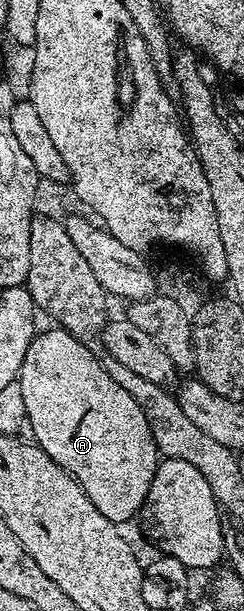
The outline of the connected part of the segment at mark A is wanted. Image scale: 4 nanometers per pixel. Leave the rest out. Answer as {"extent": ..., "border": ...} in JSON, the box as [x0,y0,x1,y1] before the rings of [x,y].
{"extent":[18,327,158,523],"border":[[[59,327],[51,328],[45,333],[44,330],[37,332],[26,351],[26,359],[22,359],[18,380],[22,387],[27,428],[32,428],[35,444],[80,484],[90,503],[94,503],[106,519],[117,523],[125,523],[131,517],[133,520],[144,506],[146,491],[150,491],[150,479],[154,479],[158,464],[156,444],[146,415],[142,415],[142,407],[110,379],[101,358],[96,358],[81,338]]]}

